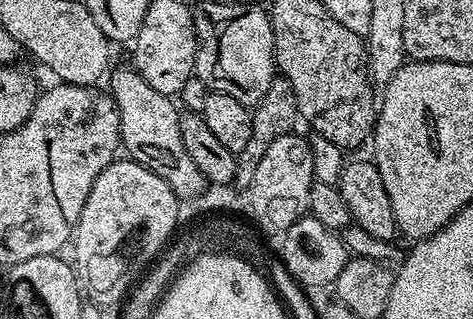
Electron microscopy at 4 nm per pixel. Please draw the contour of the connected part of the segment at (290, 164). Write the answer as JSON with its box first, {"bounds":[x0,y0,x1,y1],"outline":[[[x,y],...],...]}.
{"bounds":[238,133,314,236],"outline":[[[292,133],[280,136],[267,147],[266,154],[255,167],[251,184],[238,192],[238,201],[253,205],[250,220],[264,233],[282,236],[295,222],[306,216],[309,208],[310,188],[314,183],[313,164],[308,140]]]}

